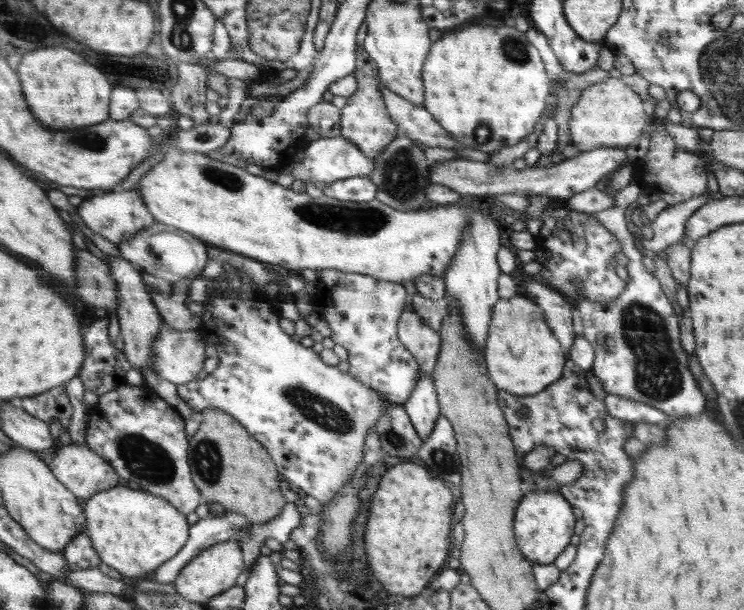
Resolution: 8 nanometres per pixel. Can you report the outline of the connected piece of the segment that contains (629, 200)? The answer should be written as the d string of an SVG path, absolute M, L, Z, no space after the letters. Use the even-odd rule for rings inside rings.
M636 176L615 197L614 207L596 212L596 220L602 222L624 244L624 256L630 260L626 266L630 280L627 288L616 300L597 303L582 298L578 301L583 337L594 349L594 362L590 368L606 391L642 404L652 406L672 416L700 416L710 408L708 394L700 389L696 374L692 374L692 358L682 347L680 314L676 314L676 302L664 294L662 283L655 278L654 270L648 270L644 262L644 250L636 249L636 234L627 229L628 208L642 192Z

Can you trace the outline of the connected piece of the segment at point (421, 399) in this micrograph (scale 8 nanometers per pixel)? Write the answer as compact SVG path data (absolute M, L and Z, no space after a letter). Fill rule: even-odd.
M420 371L420 382L406 402L403 402L419 437L426 439L440 416L438 391L433 376Z

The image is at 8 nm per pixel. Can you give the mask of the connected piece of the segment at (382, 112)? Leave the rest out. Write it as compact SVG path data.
M357 47L356 52L355 70L351 76L357 80L357 89L347 98L346 105L340 109L340 136L354 142L368 158L373 159L395 141L398 126L394 120L390 120L391 115L383 98L384 86L379 77L379 67L362 47Z

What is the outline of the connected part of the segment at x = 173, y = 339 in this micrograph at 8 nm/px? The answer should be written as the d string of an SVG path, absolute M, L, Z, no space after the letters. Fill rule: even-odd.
M163 324L160 336L156 337L155 352L152 355L154 372L161 378L165 378L176 385L188 385L196 380L196 374L202 370L202 364L206 360L204 354L204 342L198 332L187 332Z

